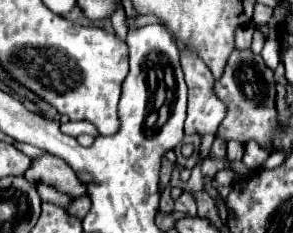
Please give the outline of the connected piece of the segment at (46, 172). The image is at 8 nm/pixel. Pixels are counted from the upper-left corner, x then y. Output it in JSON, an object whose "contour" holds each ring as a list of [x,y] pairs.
{"contour":[[[49,153],[33,159],[29,171],[25,171],[23,177],[31,183],[47,183],[61,193],[69,193],[75,199],[85,195],[85,187],[77,183],[77,175],[69,171],[69,165],[63,159],[57,159]]]}

